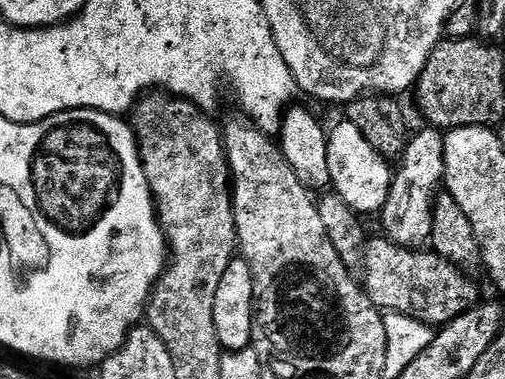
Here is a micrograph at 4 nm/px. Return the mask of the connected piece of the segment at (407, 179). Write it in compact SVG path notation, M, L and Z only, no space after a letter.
M430 126L425 129L409 139L399 159L400 166L391 177L388 200L380 212L385 237L403 248L418 248L429 241L434 199L444 180L443 133Z

